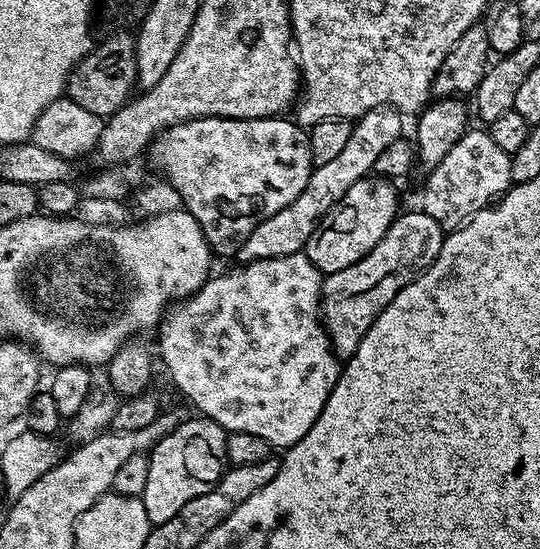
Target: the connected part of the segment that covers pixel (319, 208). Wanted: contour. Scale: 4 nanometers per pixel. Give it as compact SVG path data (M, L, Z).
M384 105L374 107L360 119L354 120L352 135L349 141L345 141L344 148L312 170L305 189L292 203L273 213L273 217L261 221L261 225L249 233L247 240L238 249L238 262L252 263L258 259L285 257L303 251L309 237L319 228L319 220L331 210L331 206L341 201L341 197L345 197L345 193L357 181L368 178L375 170L377 157L381 157L383 150L404 134L402 118L404 116L396 108Z

